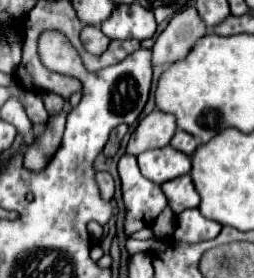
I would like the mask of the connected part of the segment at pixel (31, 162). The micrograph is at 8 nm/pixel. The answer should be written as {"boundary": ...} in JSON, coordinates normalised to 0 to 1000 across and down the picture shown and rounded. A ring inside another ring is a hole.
{"boundary":[[[232,399],[232,406],[201,414],[193,435],[185,435],[185,450],[177,450],[169,486],[146,493],[130,507],[130,522],[106,529],[106,543],[98,543],[98,601],[106,608],[154,615],[209,565],[209,550],[224,543],[224,529],[240,514],[240,493],[248,493],[256,421],[264,421],[256,399]]]}

